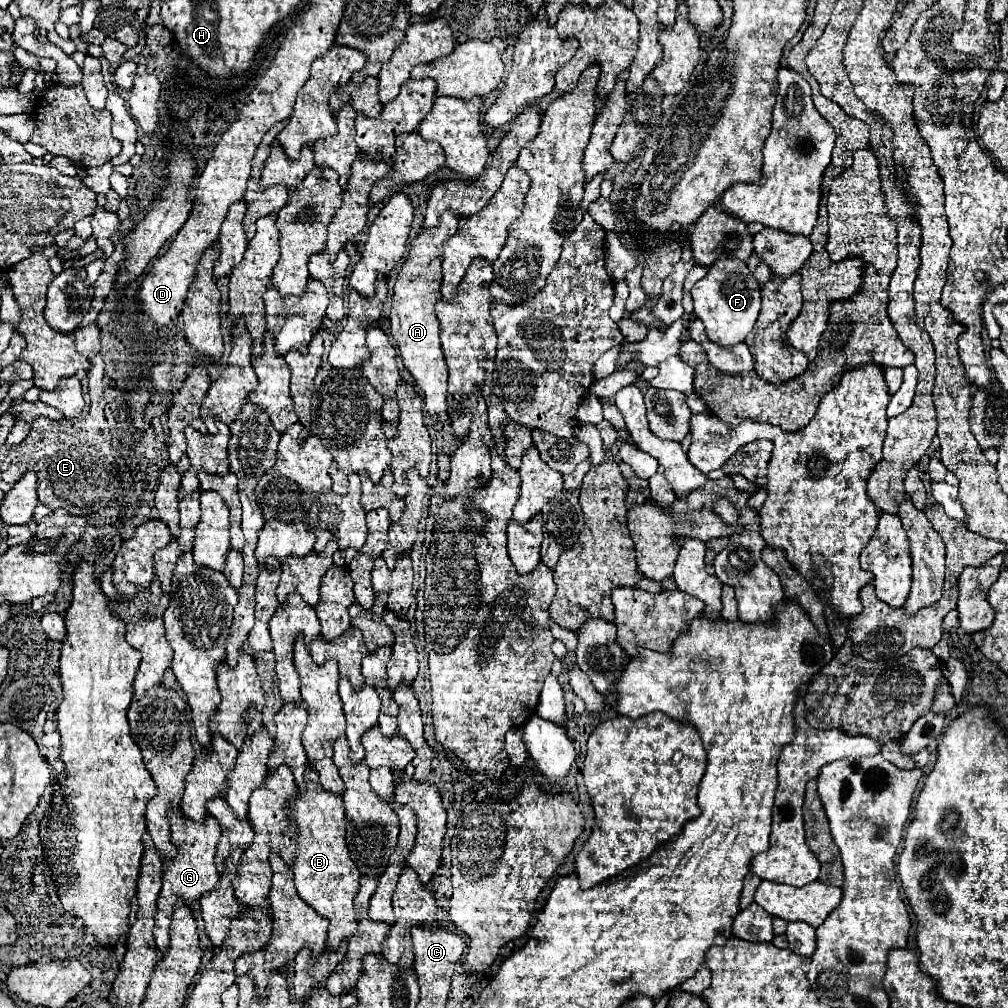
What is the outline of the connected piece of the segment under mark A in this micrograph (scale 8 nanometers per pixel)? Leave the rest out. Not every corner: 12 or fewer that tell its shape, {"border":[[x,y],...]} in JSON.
{"border":[[452,211],[410,245],[390,331],[430,415],[446,413],[436,303]]}

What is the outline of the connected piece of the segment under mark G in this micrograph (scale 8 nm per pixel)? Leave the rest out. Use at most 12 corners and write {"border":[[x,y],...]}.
{"border":[[172,811],[180,853],[164,861],[156,947],[170,947],[178,903],[192,907],[218,889],[222,829]]}

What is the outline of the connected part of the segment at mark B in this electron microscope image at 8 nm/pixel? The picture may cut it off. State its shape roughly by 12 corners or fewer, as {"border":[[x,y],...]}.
{"border":[[308,767],[294,883],[330,921],[328,947],[356,929],[360,871],[346,847],[346,811]]}

